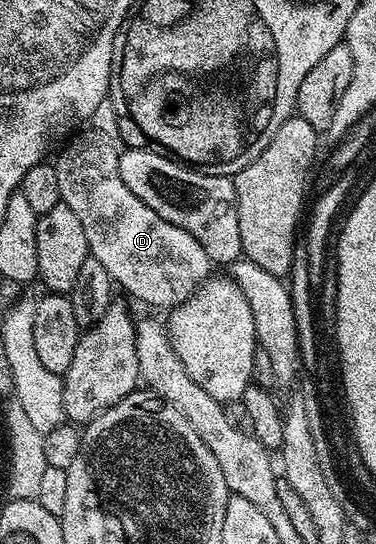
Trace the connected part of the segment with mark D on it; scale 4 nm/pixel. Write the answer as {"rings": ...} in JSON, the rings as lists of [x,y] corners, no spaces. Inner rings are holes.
{"rings":[[[94,128],[83,131],[85,132],[81,134],[76,133],[64,145],[65,150],[54,163],[62,203],[78,215],[87,237],[90,255],[106,267],[120,289],[122,287],[133,297],[147,304],[165,308],[164,310],[177,307],[193,295],[210,277],[213,270],[210,256],[198,240],[188,234],[187,230],[182,230],[179,226],[174,226],[165,218],[161,218],[155,210],[151,210],[146,203],[136,198],[135,194],[127,189],[127,184],[123,182],[119,174],[120,153],[114,141],[107,139]]]}

